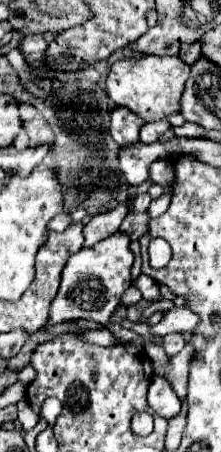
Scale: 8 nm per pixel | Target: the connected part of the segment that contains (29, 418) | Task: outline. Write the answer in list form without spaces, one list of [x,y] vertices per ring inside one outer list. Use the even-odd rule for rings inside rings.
[[[19,401],[16,405],[18,409],[18,421],[23,428],[23,433],[26,433],[37,424],[40,416],[34,413],[26,401]]]

